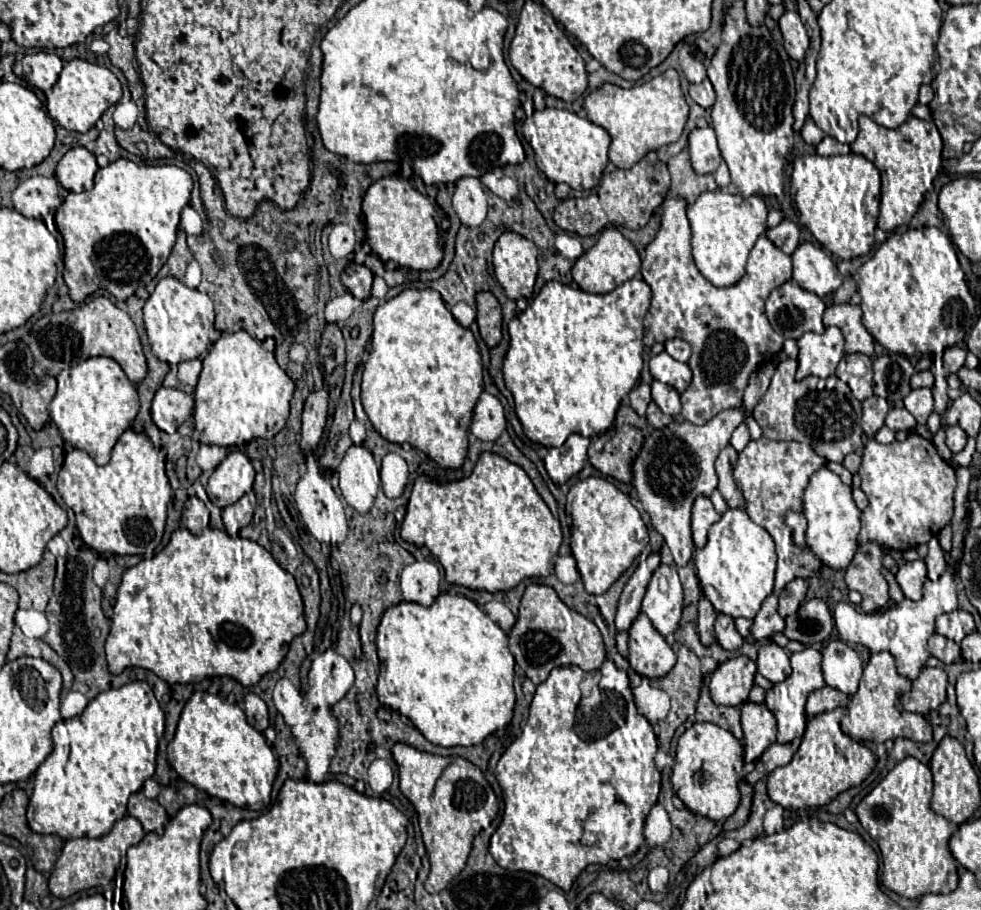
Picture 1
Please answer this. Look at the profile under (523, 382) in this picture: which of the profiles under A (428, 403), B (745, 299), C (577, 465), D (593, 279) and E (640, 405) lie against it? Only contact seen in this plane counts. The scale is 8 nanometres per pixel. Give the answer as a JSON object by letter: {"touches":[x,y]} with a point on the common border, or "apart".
{"A":"apart","B":{"touches":[648,306]},"C":{"touches":[568,436]},"D":{"touches":[604,293]},"E":{"touches":[631,389]}}

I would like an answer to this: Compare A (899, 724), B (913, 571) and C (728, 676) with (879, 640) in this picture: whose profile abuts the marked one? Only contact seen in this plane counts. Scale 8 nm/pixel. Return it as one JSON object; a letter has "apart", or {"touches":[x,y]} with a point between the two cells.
{"A":{"touches":[895,663]},"B":{"touches":[922,593]},"C":"apart"}

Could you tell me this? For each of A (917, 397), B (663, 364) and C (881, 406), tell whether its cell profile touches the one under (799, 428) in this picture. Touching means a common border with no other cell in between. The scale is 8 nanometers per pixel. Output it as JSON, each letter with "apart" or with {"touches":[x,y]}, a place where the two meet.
{"A":"apart","B":"apart","C":{"touches":[860,420]}}

